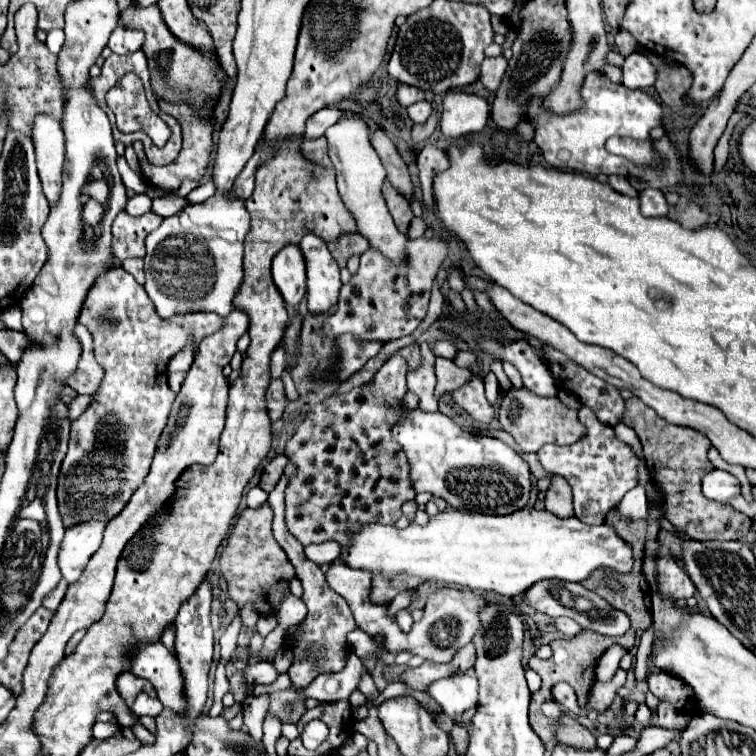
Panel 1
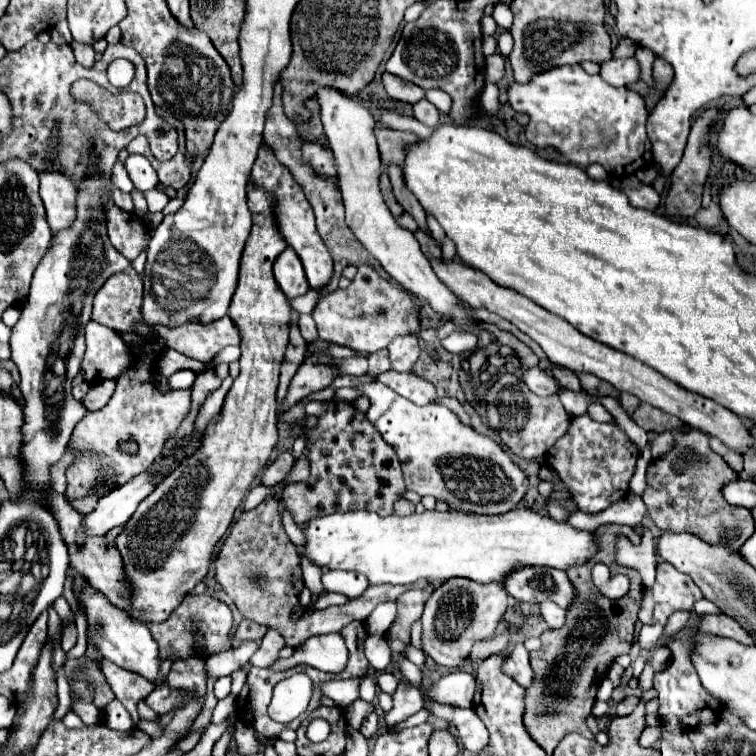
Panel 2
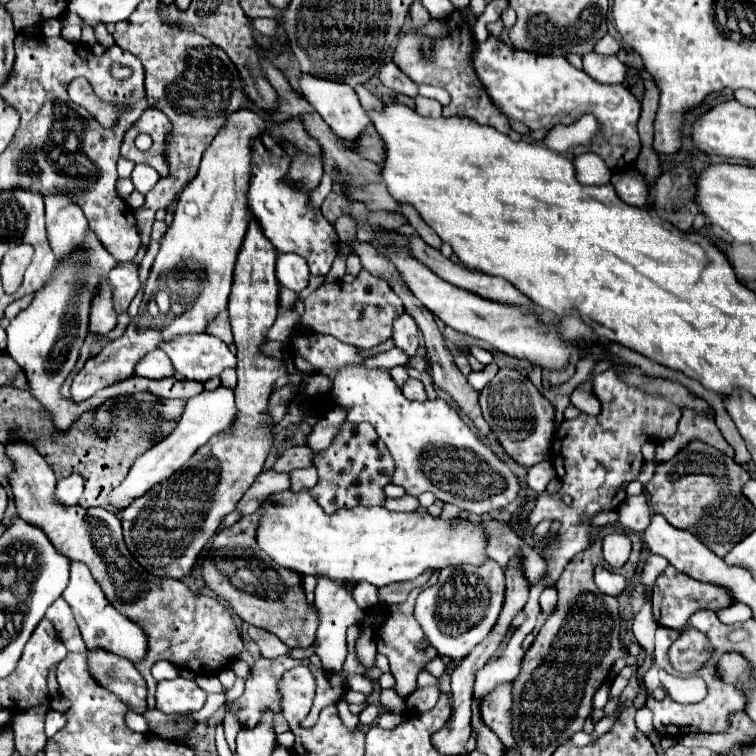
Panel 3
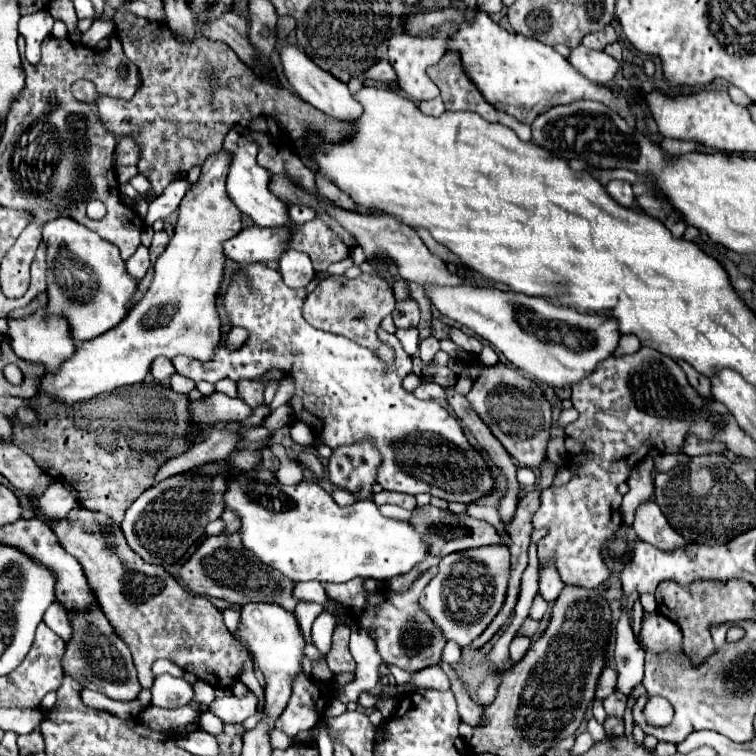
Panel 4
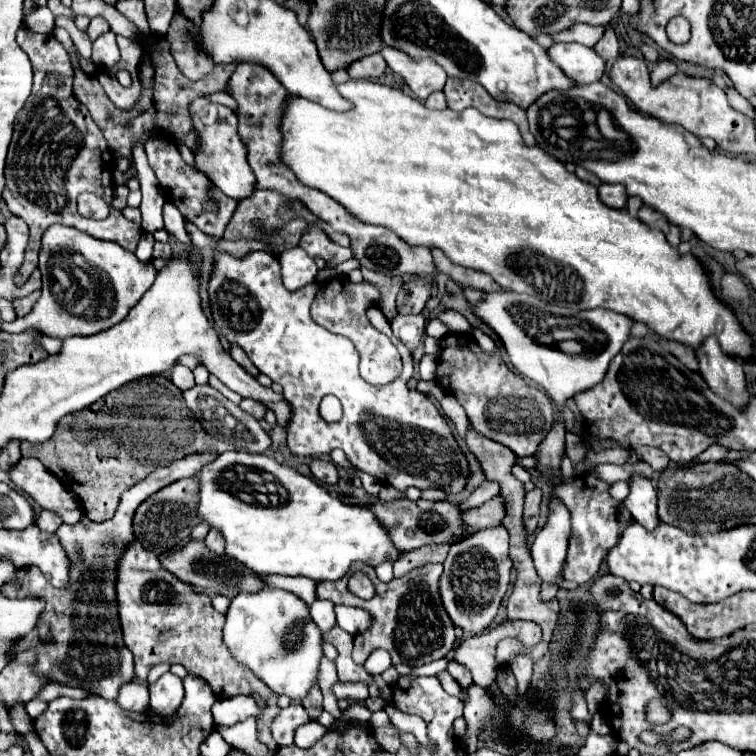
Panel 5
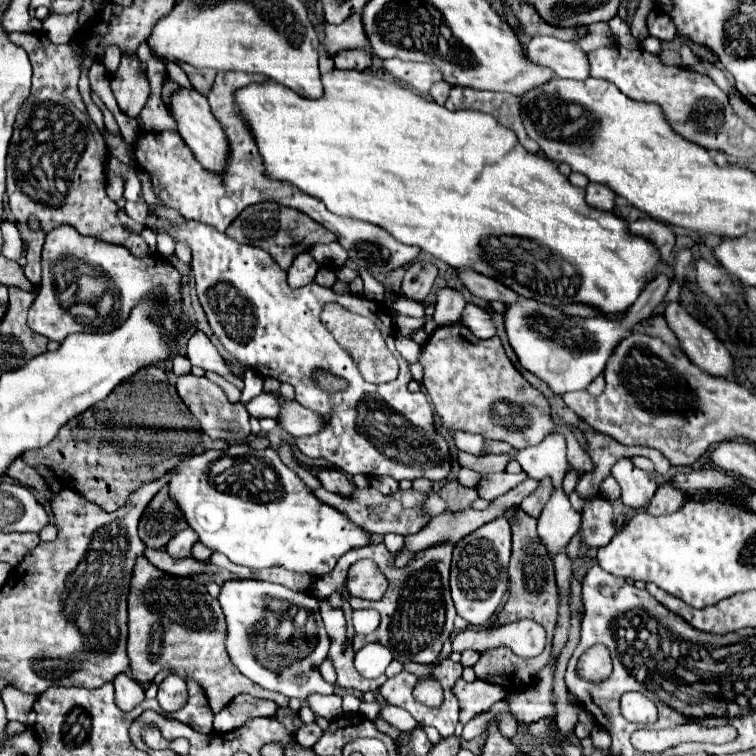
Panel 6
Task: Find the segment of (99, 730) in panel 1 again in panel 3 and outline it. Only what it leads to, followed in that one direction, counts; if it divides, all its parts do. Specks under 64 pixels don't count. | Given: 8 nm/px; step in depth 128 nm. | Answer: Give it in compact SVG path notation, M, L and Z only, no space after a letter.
M128 712L128 714L126 714L126 724L128 724L128 728L134 730L134 732L148 732L148 730L150 730L146 718L144 718L144 716L138 716L138 714L134 714L134 712Z

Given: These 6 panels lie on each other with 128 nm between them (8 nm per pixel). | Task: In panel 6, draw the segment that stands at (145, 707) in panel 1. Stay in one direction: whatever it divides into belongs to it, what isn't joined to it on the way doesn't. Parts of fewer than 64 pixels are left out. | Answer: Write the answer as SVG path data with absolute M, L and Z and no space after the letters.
M176 674L168 676L168 678L158 686L158 696L156 696L156 700L160 702L160 706L162 706L164 712L176 712L176 710L180 710L180 708L186 704L186 700L188 700L186 682L184 682L180 676L176 676Z

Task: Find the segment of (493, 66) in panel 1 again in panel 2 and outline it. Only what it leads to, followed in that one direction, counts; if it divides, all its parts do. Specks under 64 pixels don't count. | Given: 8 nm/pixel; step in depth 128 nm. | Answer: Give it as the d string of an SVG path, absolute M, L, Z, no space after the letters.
M492 54L486 56L486 80L488 82L500 82L500 78L504 76L504 68L506 68L506 60L502 54Z

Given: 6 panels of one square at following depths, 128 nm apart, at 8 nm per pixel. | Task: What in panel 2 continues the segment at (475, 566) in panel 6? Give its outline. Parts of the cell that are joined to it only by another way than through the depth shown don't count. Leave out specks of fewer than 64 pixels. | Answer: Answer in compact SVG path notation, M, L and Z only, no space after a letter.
M454 578L444 582L424 606L424 628L422 628L422 650L438 666L458 668L472 650L476 640L492 638L506 612L508 592L498 584L476 584L472 580Z

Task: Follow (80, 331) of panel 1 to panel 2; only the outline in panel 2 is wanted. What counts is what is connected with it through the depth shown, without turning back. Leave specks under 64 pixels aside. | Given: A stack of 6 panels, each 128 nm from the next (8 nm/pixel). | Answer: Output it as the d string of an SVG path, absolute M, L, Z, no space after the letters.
M88 322L84 328L86 354L82 358L82 374L86 382L116 378L132 366L132 354L124 340L106 326Z

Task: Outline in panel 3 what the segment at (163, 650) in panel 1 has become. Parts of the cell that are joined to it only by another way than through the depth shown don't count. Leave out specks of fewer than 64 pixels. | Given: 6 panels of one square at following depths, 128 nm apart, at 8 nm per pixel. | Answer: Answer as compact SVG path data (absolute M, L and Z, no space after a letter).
M72 562L70 566L70 584L66 586L62 598L70 604L72 614L80 626L82 638L86 642L86 648L104 648L112 654L124 656L130 662L140 662L142 656L146 656L148 652L148 644L146 644L146 634L140 626L136 626L136 622L132 622L130 618L126 618L124 614L120 614L104 596L104 592L98 588L96 580L92 578L90 570L80 564L80 562Z

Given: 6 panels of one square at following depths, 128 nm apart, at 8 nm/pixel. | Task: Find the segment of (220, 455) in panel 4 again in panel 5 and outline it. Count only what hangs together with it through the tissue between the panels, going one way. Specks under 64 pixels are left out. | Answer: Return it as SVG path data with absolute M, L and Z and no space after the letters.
M200 452L184 456L170 466L156 468L150 472L142 482L138 482L134 488L126 490L122 496L122 502L114 514L112 520L106 520L102 524L96 524L82 516L78 524L62 524L56 532L60 538L64 550L68 552L68 558L72 560L72 578L70 586L64 590L54 588L44 574L36 566L20 568L18 570L18 582L16 586L6 586L4 594L10 598L26 598L26 596L40 596L46 600L46 608L40 614L40 620L44 618L50 622L50 630L54 640L42 642L38 638L38 630L34 628L24 640L16 644L14 654L22 650L34 650L36 652L36 674L44 674L50 682L60 682L66 686L84 688L90 694L98 694L106 700L114 700L118 696L120 686L134 680L134 662L132 652L126 648L122 640L122 628L118 620L118 604L116 604L116 562L126 548L130 540L134 540L132 534L132 516L140 502L144 502L150 494L158 492L166 484L172 484L180 478L194 476L204 464L212 462L218 456L218 452Z

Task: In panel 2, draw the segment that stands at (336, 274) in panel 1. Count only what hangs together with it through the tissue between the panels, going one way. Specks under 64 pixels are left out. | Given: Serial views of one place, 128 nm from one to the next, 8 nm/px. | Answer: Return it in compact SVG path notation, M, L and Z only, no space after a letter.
M266 146L260 148L260 154L258 154L256 164L252 168L252 178L254 178L256 186L262 186L276 196L276 222L278 222L280 234L284 236L288 246L294 248L296 254L300 256L304 272L306 272L308 286L312 290L324 290L332 280L334 262L332 262L332 256L330 256L328 248L322 244L322 238L320 238L320 234L316 230L316 224L314 224L316 218L314 218L312 206L308 204L302 188L296 184L296 180L288 172L288 168L284 168Z

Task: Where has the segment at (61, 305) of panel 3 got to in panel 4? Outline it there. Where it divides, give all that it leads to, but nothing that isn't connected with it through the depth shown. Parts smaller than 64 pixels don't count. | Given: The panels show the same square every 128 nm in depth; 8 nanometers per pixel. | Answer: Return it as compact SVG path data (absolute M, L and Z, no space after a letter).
M38 308L34 314L30 314L26 318L7 320L8 338L10 338L12 350L18 358L42 364L46 374L52 374L52 370L60 370L60 364L64 364L64 360L72 358L76 344L74 344L72 336L68 336L68 320L64 320L64 316L48 316L46 308Z

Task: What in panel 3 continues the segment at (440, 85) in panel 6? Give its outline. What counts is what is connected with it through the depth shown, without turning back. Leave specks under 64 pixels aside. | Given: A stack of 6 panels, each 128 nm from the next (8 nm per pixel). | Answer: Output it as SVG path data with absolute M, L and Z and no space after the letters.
M418 96L416 98L416 108L414 108L420 116L428 116L428 118L440 118L442 116L442 106L436 100Z

